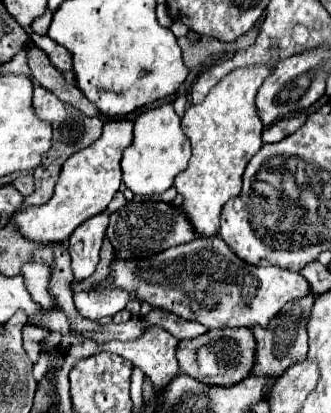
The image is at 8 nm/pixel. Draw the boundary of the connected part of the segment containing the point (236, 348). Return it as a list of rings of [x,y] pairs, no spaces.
[[[222,327],[222,329],[210,329],[208,333],[196,339],[178,341],[176,359],[180,369],[186,375],[194,377],[196,381],[202,381],[206,385],[230,387],[250,377],[250,369],[254,367],[254,349],[256,349],[256,341],[250,329]]]

